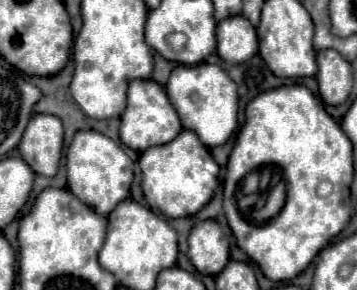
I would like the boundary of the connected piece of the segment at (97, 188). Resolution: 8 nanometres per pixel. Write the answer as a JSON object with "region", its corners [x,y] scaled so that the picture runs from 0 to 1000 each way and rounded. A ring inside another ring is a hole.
{"region":[[[227,448],[204,469],[188,517],[188,648],[272,738],[300,745],[328,697],[361,683],[373,628],[373,586],[361,586],[361,566],[373,572],[373,552],[305,469],[266,448]]]}

